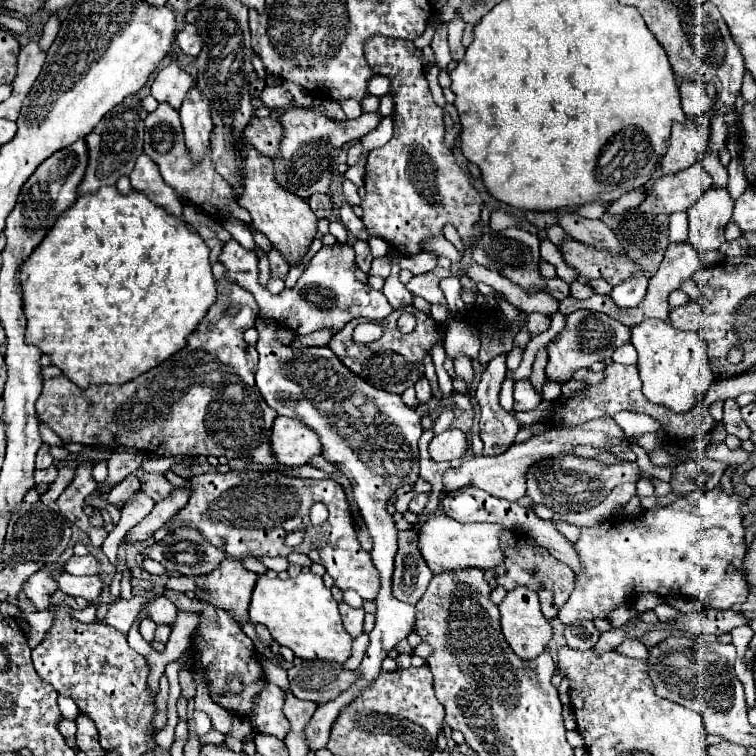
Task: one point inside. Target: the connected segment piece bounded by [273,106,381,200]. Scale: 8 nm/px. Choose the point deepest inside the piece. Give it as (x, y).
(312, 140)

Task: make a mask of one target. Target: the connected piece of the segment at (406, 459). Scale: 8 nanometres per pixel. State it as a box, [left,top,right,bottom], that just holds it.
[255,316,421,750]

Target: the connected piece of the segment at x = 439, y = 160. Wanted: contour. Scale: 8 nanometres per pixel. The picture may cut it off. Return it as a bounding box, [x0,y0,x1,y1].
[361,36,483,254]

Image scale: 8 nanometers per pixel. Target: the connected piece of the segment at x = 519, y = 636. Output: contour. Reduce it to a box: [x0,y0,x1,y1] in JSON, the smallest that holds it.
[499,588,553,660]

